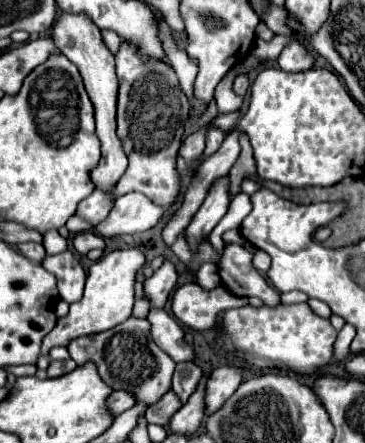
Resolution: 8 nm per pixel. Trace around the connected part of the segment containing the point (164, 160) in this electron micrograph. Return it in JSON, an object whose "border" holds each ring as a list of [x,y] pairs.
{"border":[[[129,42],[121,44],[115,62],[119,76],[117,134],[129,158],[129,168],[119,178],[113,192],[106,194],[106,199],[104,192],[95,190],[77,206],[77,216],[87,220],[93,228],[109,216],[109,210],[112,209],[115,200],[127,192],[141,192],[159,206],[171,206],[181,192],[177,152],[185,134],[185,122],[189,118],[191,104],[183,94],[173,68],[169,64],[145,62],[145,58],[137,58]]]}

